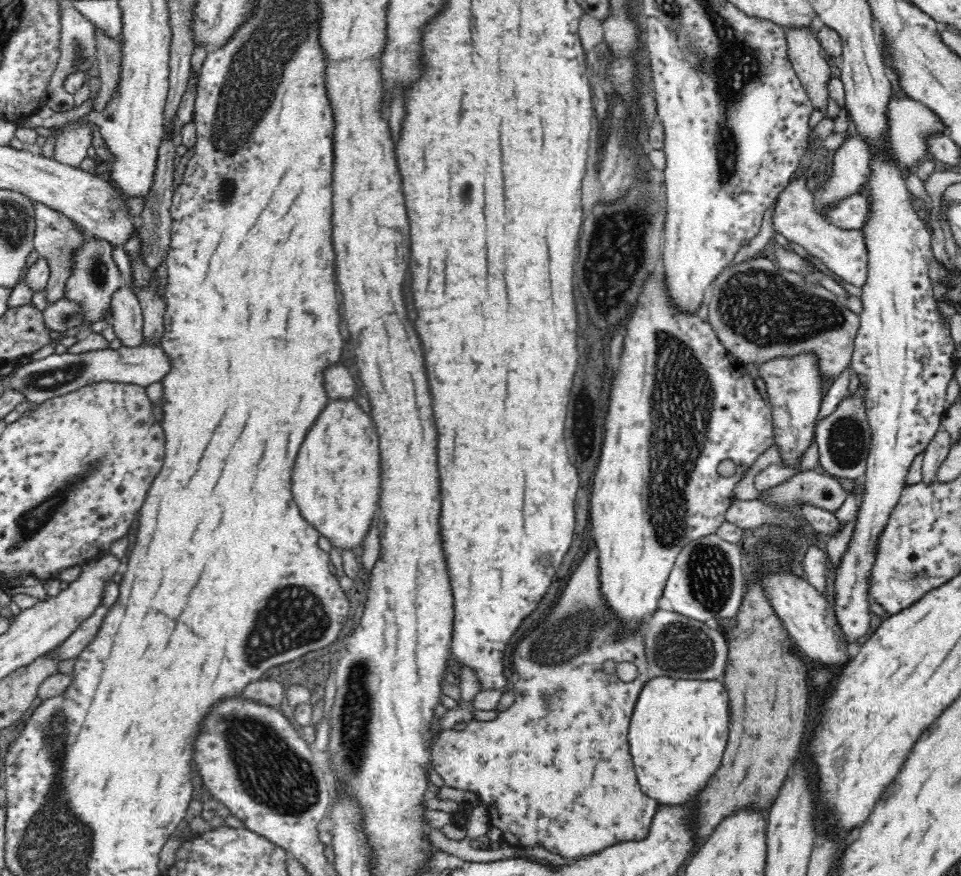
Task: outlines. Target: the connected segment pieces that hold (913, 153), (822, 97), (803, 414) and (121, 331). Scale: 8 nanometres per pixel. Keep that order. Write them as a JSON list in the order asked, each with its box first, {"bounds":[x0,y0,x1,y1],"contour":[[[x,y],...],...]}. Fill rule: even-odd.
[{"bounds":[887,97,945,170],"contour":[[[910,97],[892,100],[888,103],[889,129],[887,134],[887,148],[901,170],[914,168],[926,156],[926,136],[930,132],[945,132],[944,124],[936,114],[922,103]]]},{"bounds":[784,25,833,118],"contour":[[[813,25],[812,31],[804,27],[784,27],[784,29],[788,43],[788,58],[805,88],[812,107],[820,111],[824,118],[827,116],[830,100],[828,82],[833,77],[817,38],[816,27],[817,25]]]},{"bounds":[760,354,822,462],"contour":[[[807,354],[791,359],[772,359],[760,365],[760,374],[771,400],[774,416],[773,442],[778,444],[784,462],[796,462],[800,452],[804,452],[812,442],[814,424],[822,402],[822,381],[818,375],[816,359]]]},{"bounds":[109,286,145,347],"contour":[[[129,286],[120,288],[112,294],[109,324],[114,327],[114,332],[122,347],[141,347],[145,340],[143,313],[135,292]]]}]

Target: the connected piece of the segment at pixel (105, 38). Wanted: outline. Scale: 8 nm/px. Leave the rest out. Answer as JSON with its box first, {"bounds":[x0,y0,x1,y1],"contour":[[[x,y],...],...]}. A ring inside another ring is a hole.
{"bounds":[93,26,122,110],"contour":[[[96,26],[96,60],[99,64],[101,88],[98,97],[94,100],[93,109],[102,110],[106,108],[106,102],[112,98],[112,94],[118,88],[120,77],[120,60],[122,60],[121,45],[110,38],[101,28]]]}

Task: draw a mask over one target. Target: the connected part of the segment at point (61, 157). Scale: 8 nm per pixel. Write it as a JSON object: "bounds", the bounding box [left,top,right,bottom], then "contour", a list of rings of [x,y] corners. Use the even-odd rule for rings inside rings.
{"bounds":[52,123,92,167],"contour":[[[70,123],[55,137],[52,158],[68,166],[80,167],[80,163],[88,156],[88,148],[92,142],[91,124],[78,125]]]}

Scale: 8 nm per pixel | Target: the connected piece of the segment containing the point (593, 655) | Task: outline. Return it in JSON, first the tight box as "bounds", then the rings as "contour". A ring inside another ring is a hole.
{"bounds":[430,548,660,859],"contour":[[[596,548],[586,554],[586,558],[580,562],[576,572],[570,576],[568,586],[564,588],[558,606],[554,606],[552,614],[536,628],[532,630],[516,648],[512,656],[514,672],[518,676],[516,683],[512,684],[511,689],[516,692],[514,703],[506,710],[500,712],[496,719],[492,721],[470,721],[464,730],[450,729],[441,731],[436,738],[436,742],[430,748],[430,765],[435,767],[436,773],[442,777],[445,785],[475,792],[481,799],[482,805],[489,812],[490,826],[499,828],[503,832],[502,839],[510,846],[515,848],[544,848],[548,853],[558,854],[564,858],[579,859],[588,855],[598,854],[608,846],[616,846],[622,842],[636,841],[649,836],[652,819],[660,805],[652,798],[647,797],[640,787],[638,774],[632,766],[632,756],[630,756],[630,747],[628,740],[628,730],[630,718],[638,700],[640,690],[644,682],[651,678],[646,662],[644,639],[642,632],[626,635],[616,639],[614,632],[620,626],[620,621],[612,609],[606,605],[604,597],[600,595],[600,577],[598,577],[598,551]],[[612,660],[615,663],[615,674],[609,674],[604,669],[604,662]]]}

